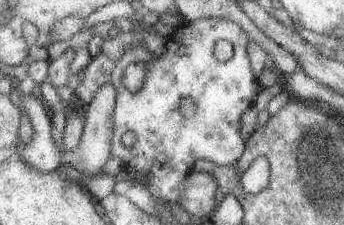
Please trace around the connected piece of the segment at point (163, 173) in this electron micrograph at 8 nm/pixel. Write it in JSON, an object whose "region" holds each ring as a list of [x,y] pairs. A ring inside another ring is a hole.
{"region":[[[215,17],[194,19],[174,27],[170,38],[166,40],[162,55],[154,55],[145,44],[133,44],[132,49],[126,52],[113,71],[111,81],[118,88],[119,101],[114,117],[112,158],[118,157],[123,160],[123,168],[129,173],[143,175],[148,189],[152,192],[152,197],[163,201],[164,204],[179,205],[179,201],[183,198],[183,187],[186,186],[186,181],[193,171],[192,166],[198,159],[208,159],[216,165],[228,166],[236,163],[245,152],[245,139],[241,136],[241,117],[255,103],[255,99],[261,92],[262,83],[266,81],[257,79],[252,74],[246,52],[250,41],[248,34],[230,20]],[[218,41],[229,41],[235,50],[234,55],[225,63],[214,56],[214,45]],[[140,62],[149,65],[149,72],[142,89],[133,92],[125,84],[124,76],[128,67]],[[188,97],[192,97],[196,103],[196,113],[192,117],[185,117],[179,109],[180,102]],[[128,131],[133,131],[137,135],[137,141],[133,147],[124,145],[124,135]]]}

